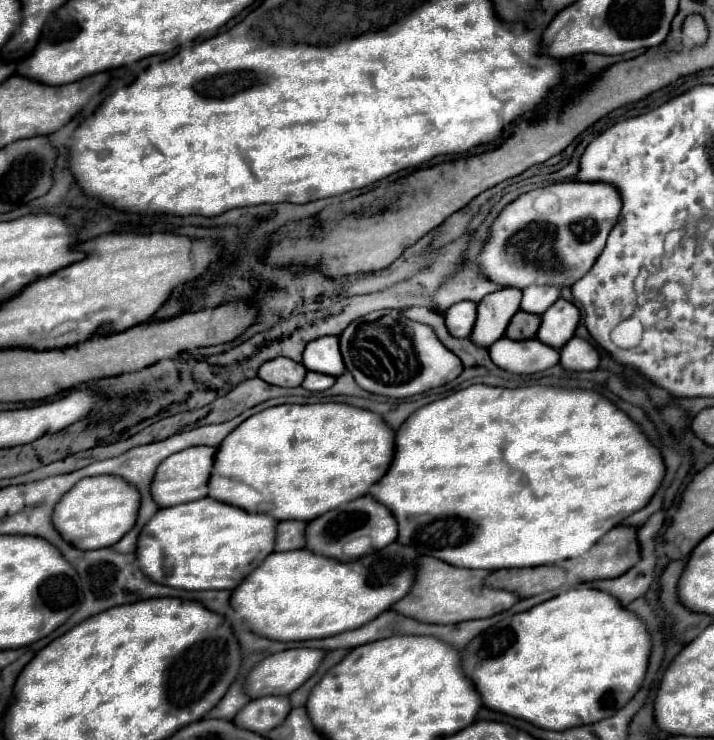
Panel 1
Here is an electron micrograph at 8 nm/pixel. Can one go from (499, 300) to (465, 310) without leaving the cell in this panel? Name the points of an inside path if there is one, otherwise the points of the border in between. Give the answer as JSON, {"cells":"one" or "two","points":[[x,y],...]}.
{"cells":"two","points":[[469,338],[470,333],[472,333],[472,329],[474,328],[474,323],[476,322],[477,304]]}

